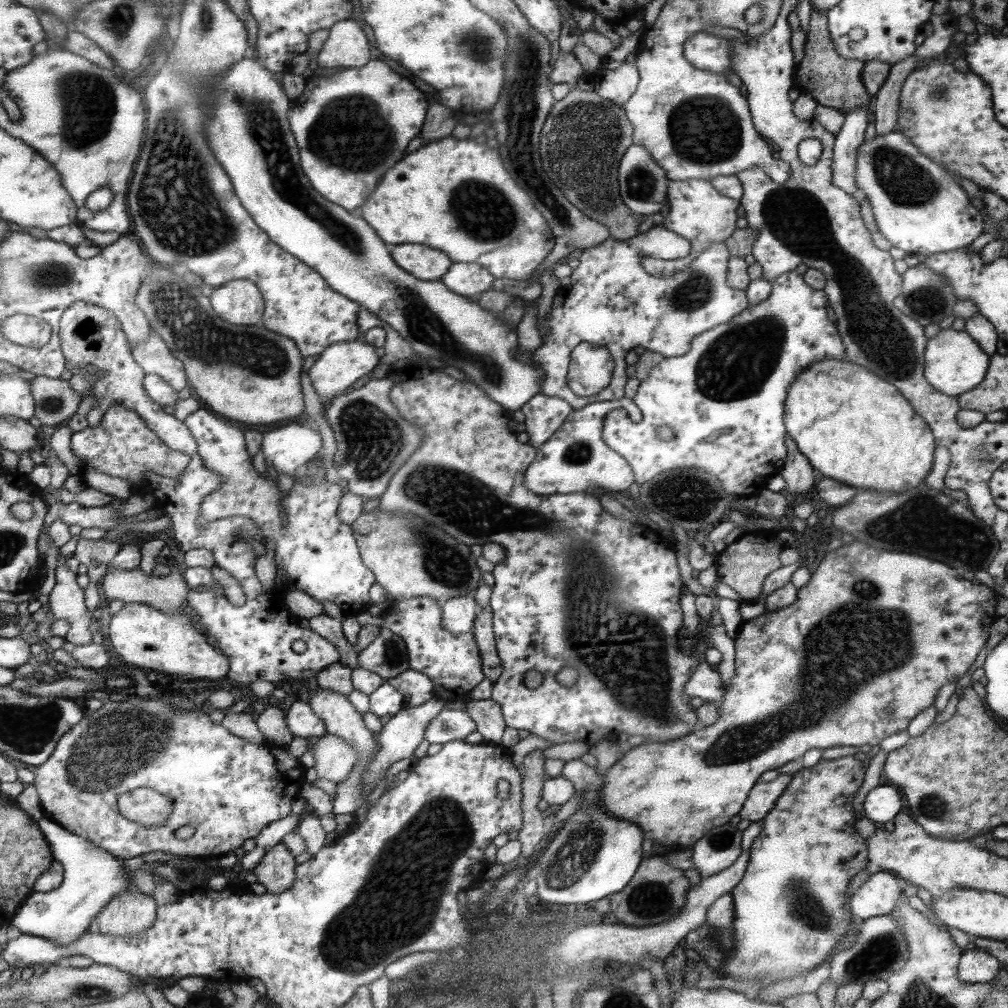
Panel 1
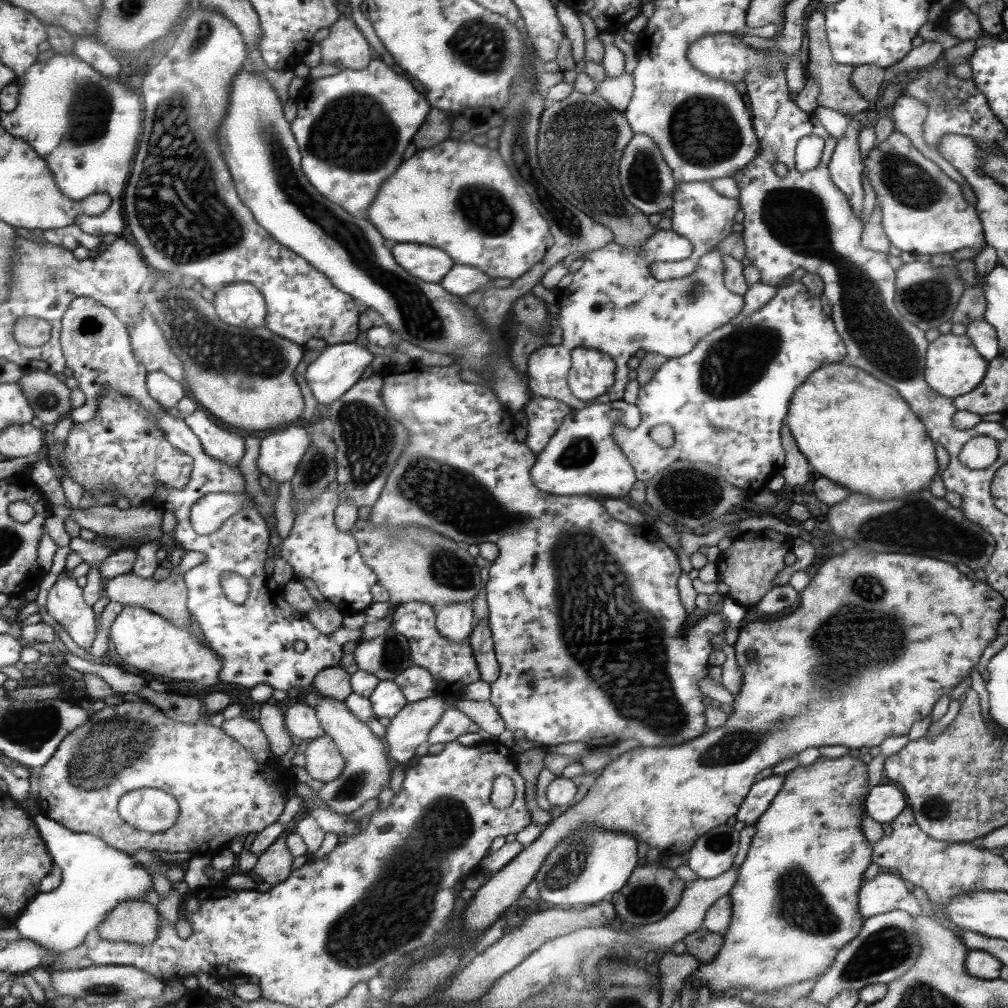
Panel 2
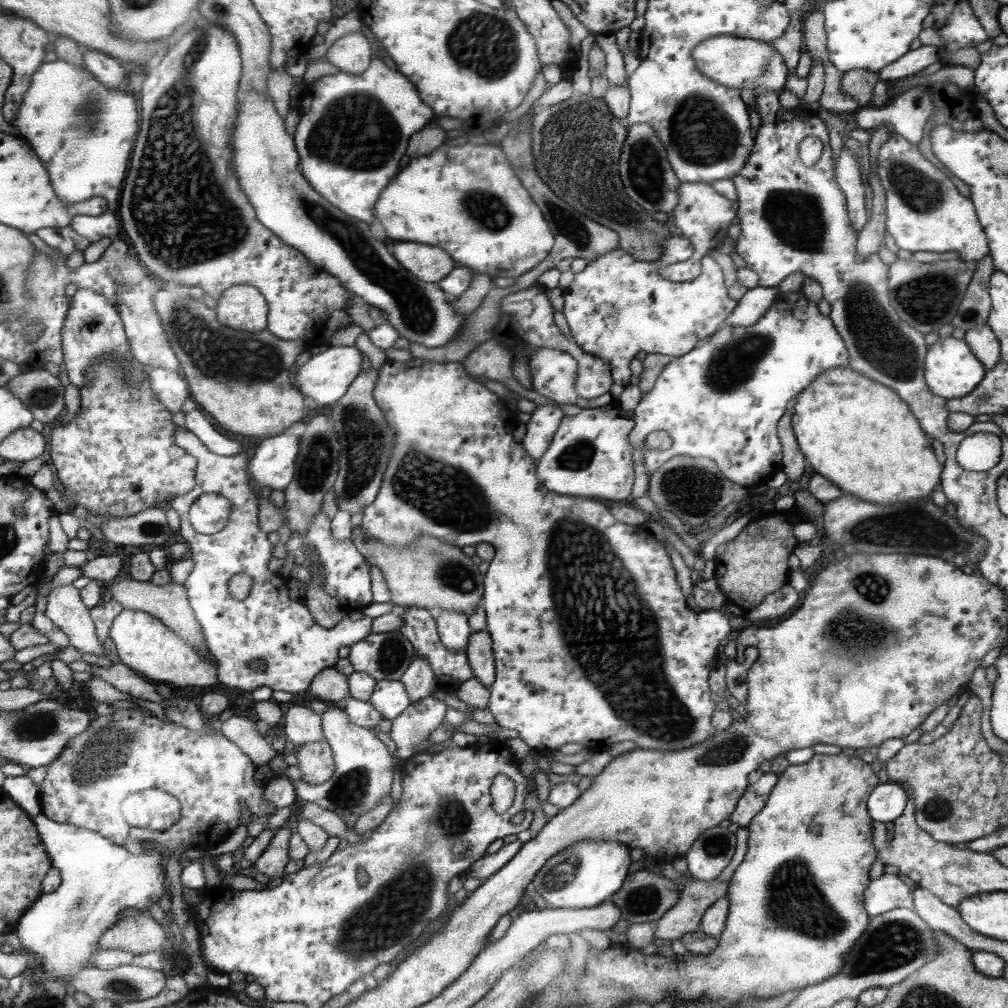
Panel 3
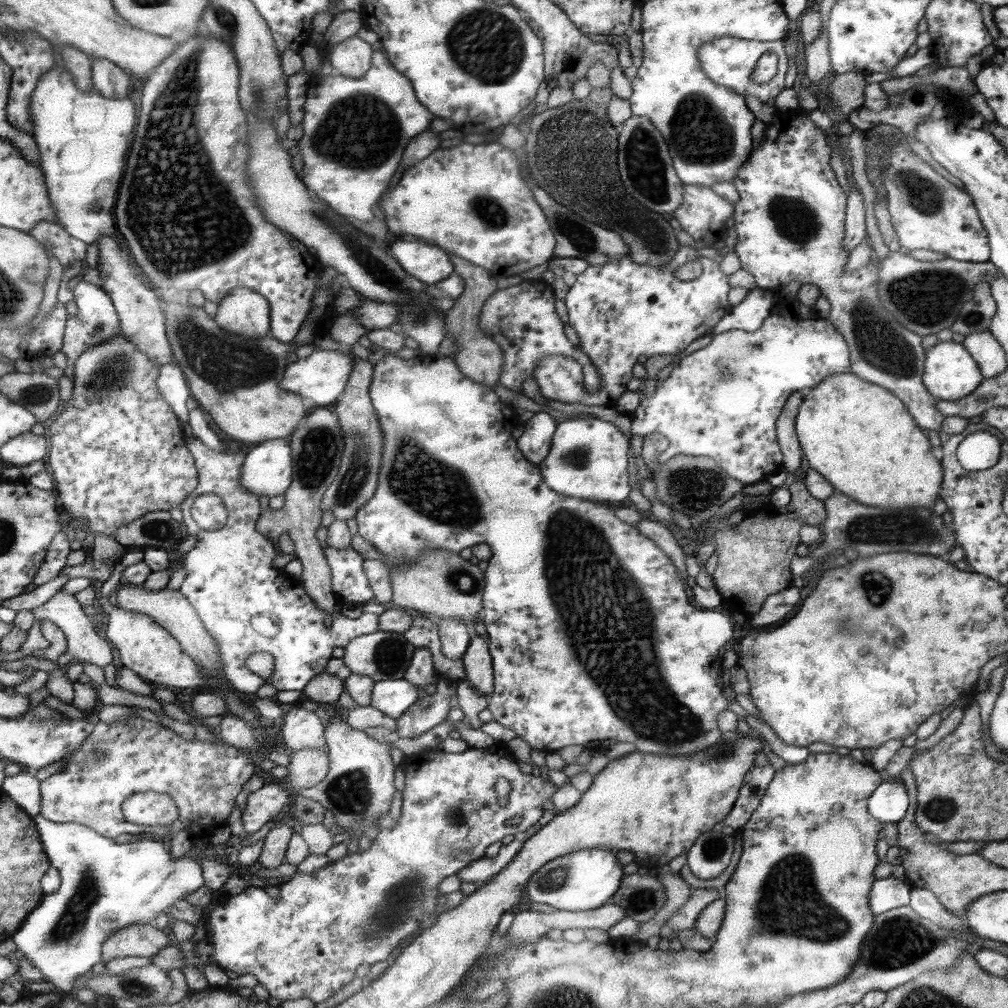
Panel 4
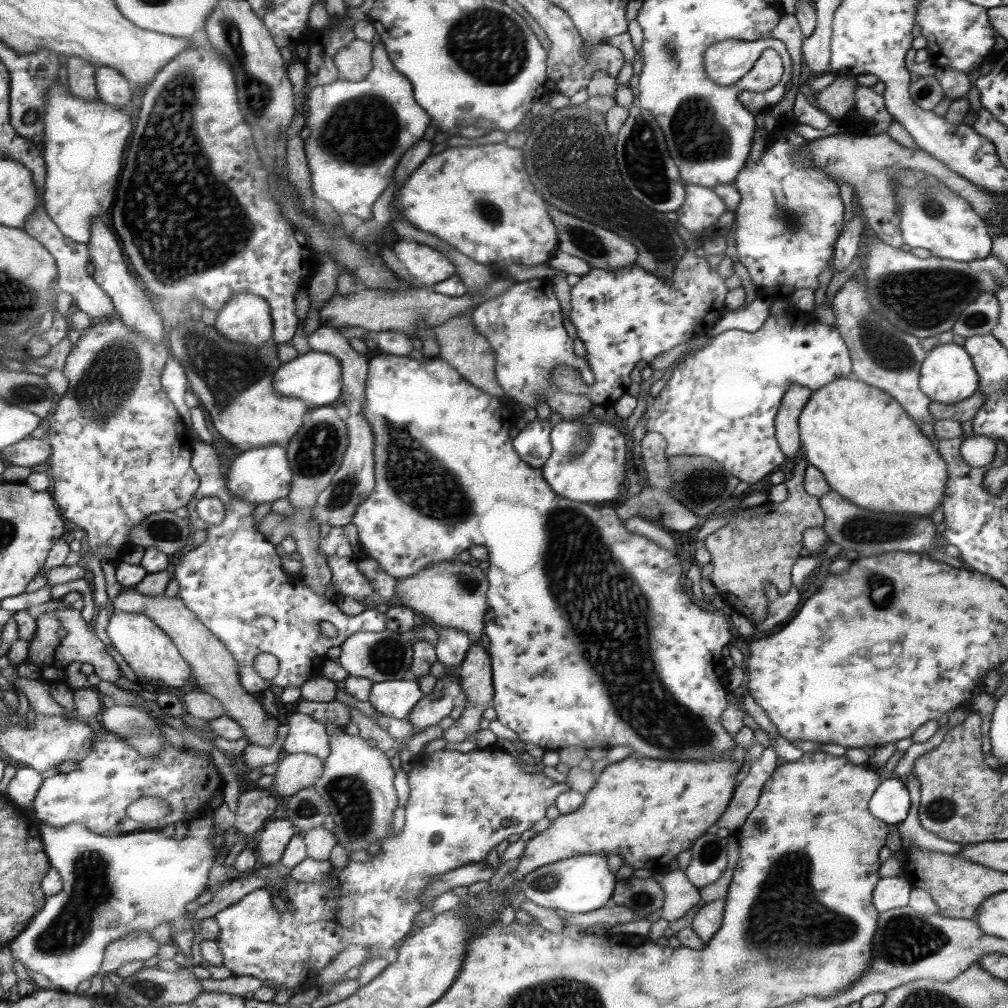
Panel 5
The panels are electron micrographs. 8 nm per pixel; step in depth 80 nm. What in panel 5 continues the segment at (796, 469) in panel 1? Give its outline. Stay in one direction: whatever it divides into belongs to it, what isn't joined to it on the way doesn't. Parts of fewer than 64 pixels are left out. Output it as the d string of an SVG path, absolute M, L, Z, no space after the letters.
M791 383L782 396L780 407L775 415L775 433L779 449L786 454L788 462L795 464L798 458L799 438L797 422L805 403L809 400L809 388Z

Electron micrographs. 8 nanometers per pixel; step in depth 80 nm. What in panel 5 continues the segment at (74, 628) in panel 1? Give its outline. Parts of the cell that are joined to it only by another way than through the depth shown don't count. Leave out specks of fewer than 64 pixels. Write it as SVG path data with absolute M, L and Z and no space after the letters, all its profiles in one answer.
M51 599L51 601L47 603L28 608L33 618L43 616L45 612L55 615L61 622L61 628L67 630L67 636L55 649L54 665L65 669L71 662L87 662L95 668L95 673L102 680L109 682L117 682L119 678L125 676L125 672L120 667L120 664L117 664L117 661L106 651L106 645L95 635L93 628L89 628L92 627L92 620L85 619L83 615L81 615L81 611L61 607L61 605L55 604L55 601L56 599Z

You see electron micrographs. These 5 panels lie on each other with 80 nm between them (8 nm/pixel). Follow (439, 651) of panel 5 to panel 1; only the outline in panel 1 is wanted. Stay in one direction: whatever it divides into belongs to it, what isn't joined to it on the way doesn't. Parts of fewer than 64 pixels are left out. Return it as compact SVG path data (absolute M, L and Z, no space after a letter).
M473 595L456 596L441 605L441 627L455 636L473 631L473 624L479 608Z

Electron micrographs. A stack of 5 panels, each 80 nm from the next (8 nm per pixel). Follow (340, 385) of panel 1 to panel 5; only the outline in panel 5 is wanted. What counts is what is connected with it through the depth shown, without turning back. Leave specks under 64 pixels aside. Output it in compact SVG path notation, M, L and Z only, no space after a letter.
M307 351L281 364L273 378L273 387L283 396L304 400L314 407L331 404L339 398L339 360L330 353Z

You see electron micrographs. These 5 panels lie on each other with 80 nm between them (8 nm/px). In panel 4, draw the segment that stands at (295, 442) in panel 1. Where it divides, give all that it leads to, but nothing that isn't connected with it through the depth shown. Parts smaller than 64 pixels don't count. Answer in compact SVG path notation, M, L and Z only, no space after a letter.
M289 439L267 440L245 454L238 483L247 493L271 499L283 496L294 476Z

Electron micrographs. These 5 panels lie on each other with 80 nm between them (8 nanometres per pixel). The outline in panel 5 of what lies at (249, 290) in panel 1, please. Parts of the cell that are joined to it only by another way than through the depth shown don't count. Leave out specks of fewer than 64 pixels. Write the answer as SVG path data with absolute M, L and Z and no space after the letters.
M245 292L230 298L217 312L214 322L215 328L235 344L246 344L255 349L271 341L270 305L260 296Z

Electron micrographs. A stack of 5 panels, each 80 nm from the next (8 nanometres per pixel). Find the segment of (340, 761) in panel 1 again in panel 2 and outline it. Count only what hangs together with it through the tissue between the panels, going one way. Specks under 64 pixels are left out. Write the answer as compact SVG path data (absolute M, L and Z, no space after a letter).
M325 734L311 740L305 747L304 769L313 780L333 780L340 773L343 763L344 760L338 754L335 744Z

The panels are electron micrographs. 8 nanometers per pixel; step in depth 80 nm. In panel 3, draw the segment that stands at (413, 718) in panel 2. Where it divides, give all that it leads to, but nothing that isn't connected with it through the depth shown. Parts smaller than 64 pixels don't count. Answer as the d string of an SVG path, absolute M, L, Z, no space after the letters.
M429 695L416 700L416 702L410 703L399 716L396 716L392 720L389 736L397 747L397 758L399 758L401 762L415 753L413 747L426 740L444 721L445 711L446 706L443 704L442 700Z

